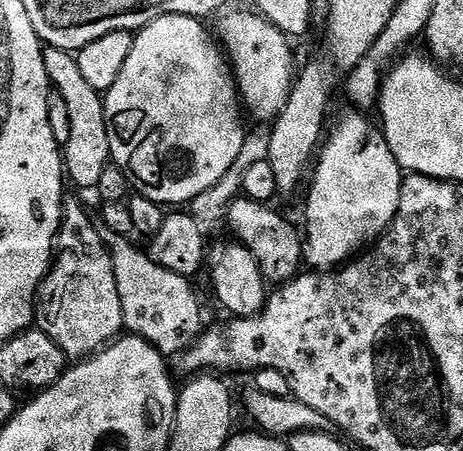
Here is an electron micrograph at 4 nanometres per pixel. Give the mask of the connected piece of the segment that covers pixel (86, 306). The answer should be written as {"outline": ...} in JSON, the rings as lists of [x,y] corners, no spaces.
{"outline":[[[72,199],[65,200],[58,252],[40,283],[36,321],[69,359],[87,359],[113,344],[125,332],[122,299],[118,299],[106,237],[104,241],[91,215]]]}

